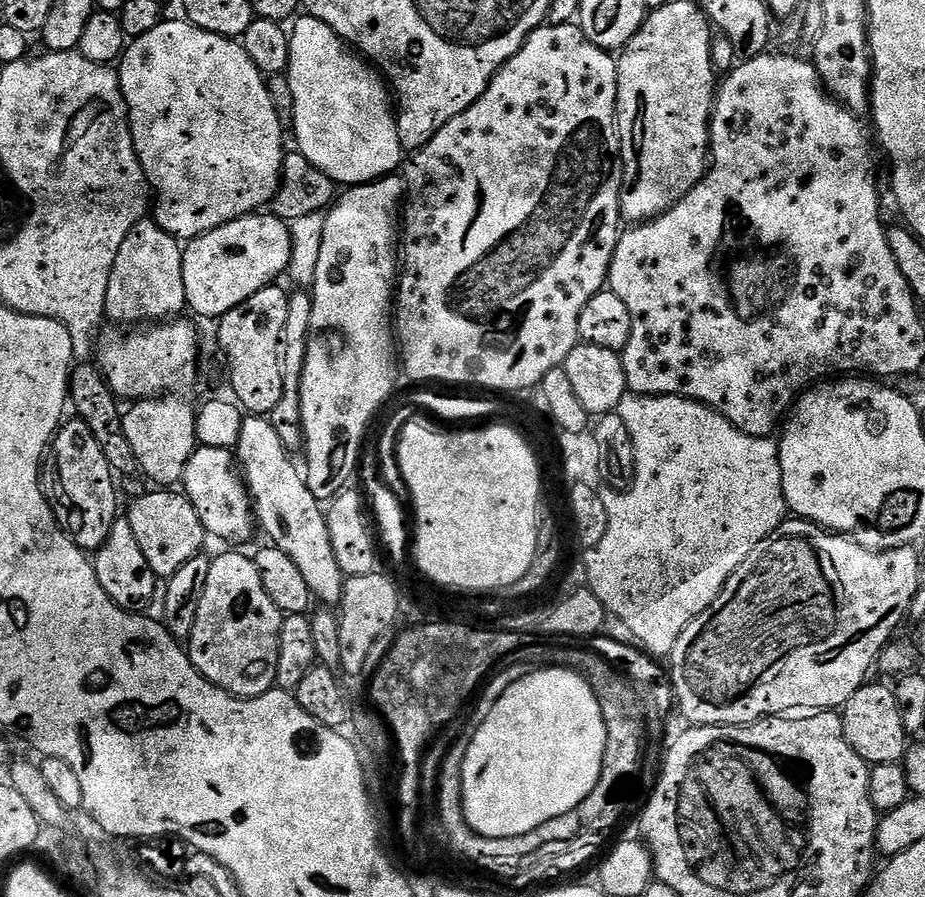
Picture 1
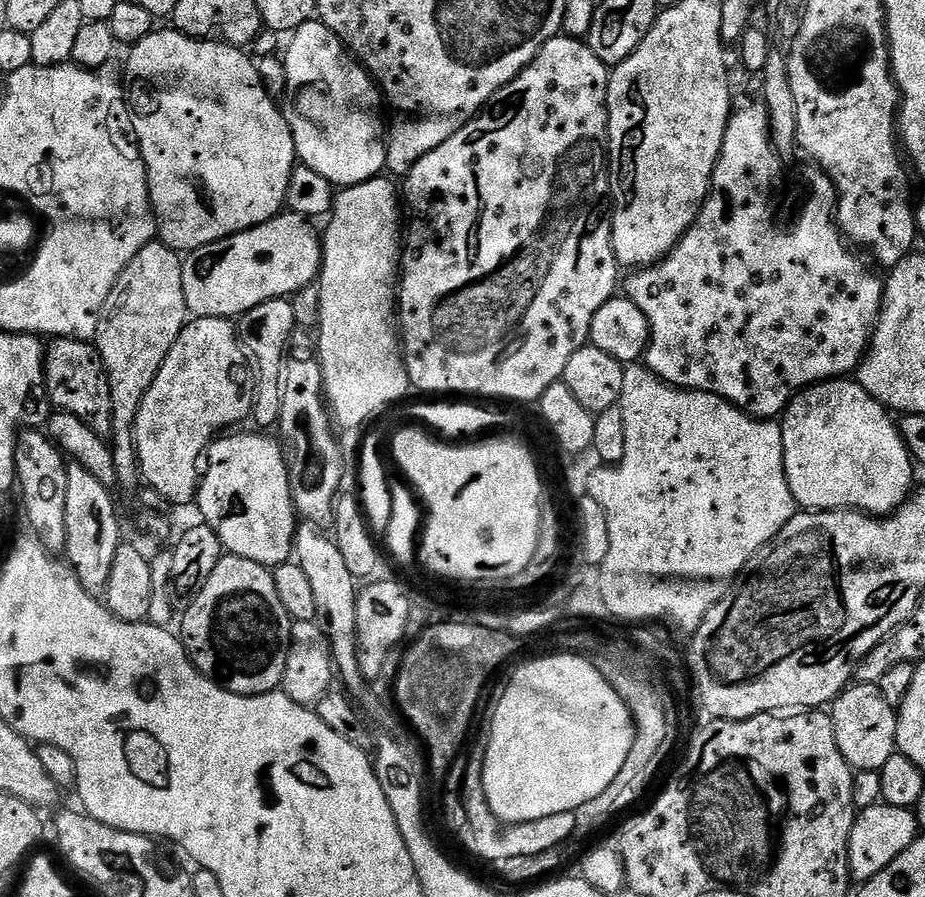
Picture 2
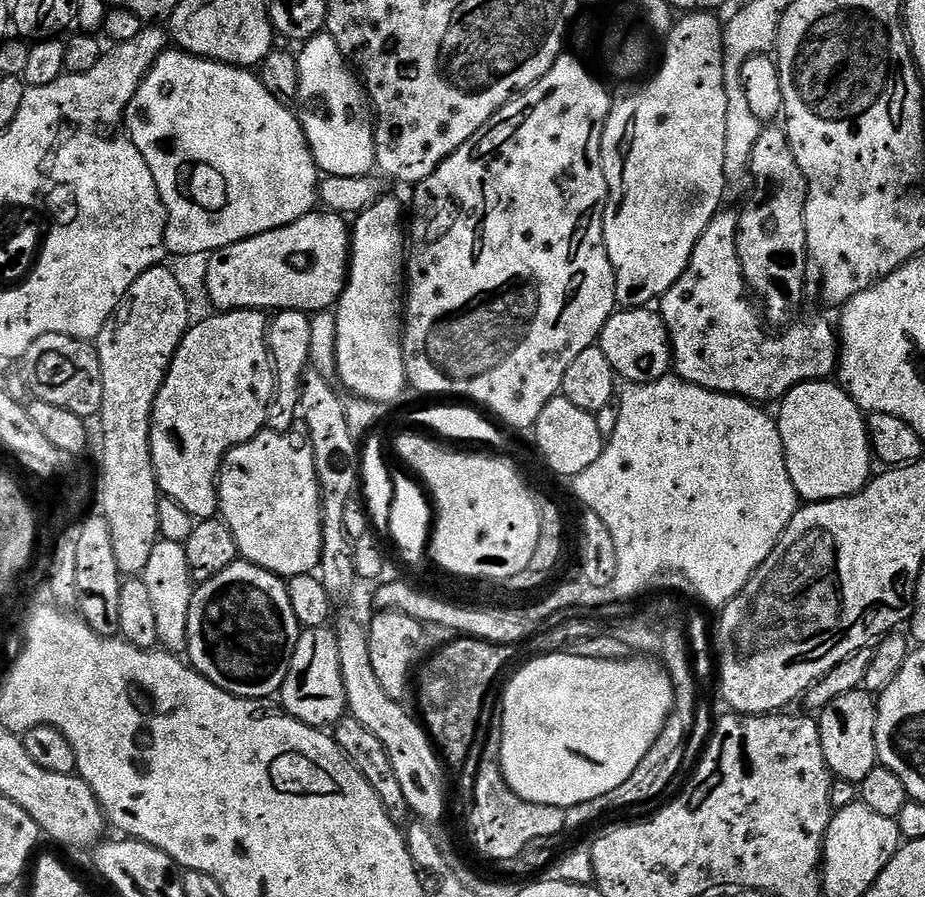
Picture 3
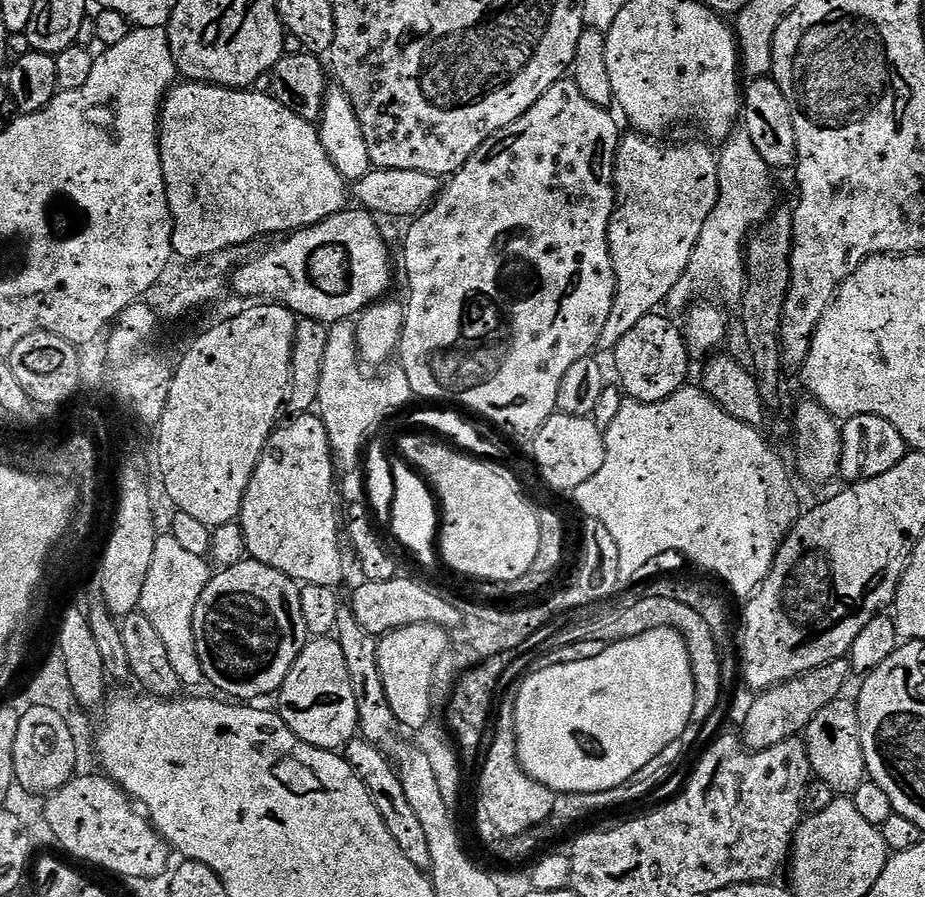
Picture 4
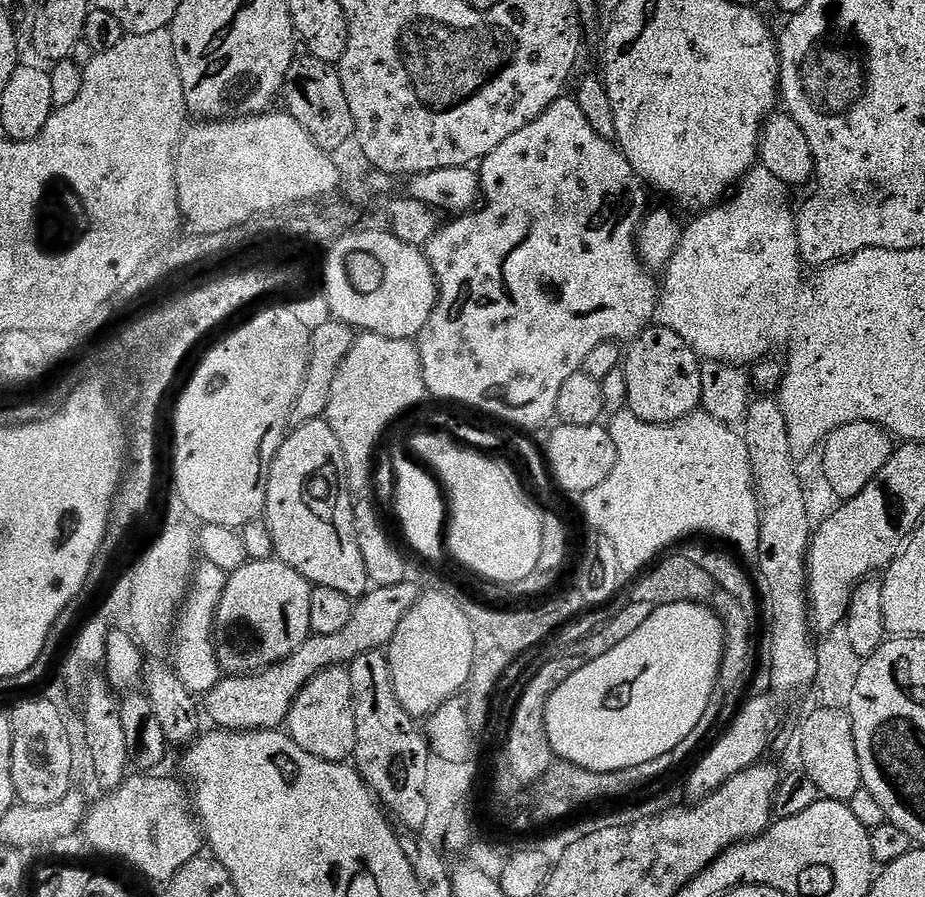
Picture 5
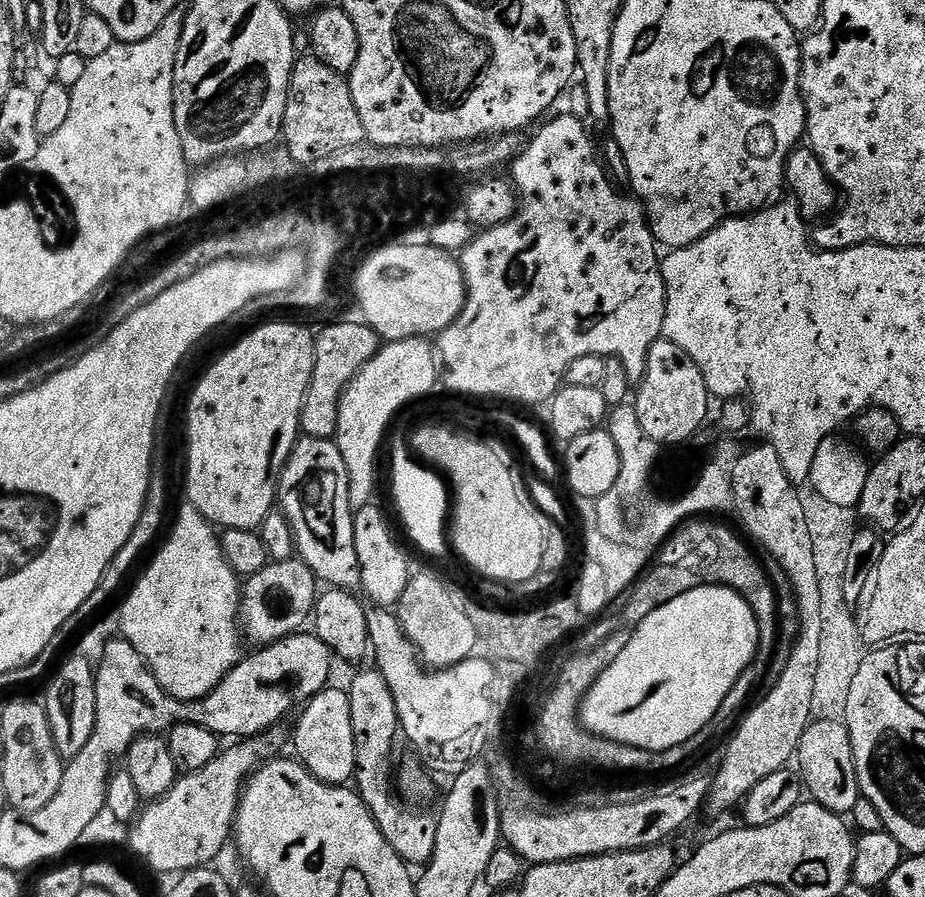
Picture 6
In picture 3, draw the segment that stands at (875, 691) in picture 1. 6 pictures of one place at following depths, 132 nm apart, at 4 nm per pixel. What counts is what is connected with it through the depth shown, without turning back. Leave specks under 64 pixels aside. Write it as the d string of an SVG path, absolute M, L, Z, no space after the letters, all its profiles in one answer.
M857 690L838 694L834 702L819 709L818 723L822 738L822 754L826 754L828 769L837 780L849 780L860 785L878 766L876 759L876 705L873 693Z

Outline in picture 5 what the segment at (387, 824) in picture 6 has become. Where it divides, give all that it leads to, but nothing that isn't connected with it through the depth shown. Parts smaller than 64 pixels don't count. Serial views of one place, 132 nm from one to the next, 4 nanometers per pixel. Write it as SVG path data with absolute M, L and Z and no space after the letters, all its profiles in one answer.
M383 651L368 652L362 654L360 657L354 658L352 662L347 665L347 670L350 674L350 686L352 687L352 704L356 708L354 710L354 718L356 719L356 750L354 753L354 767L356 771L360 773L365 784L372 789L377 801L379 801L379 803L386 809L387 815L391 817L391 819L395 821L401 829L404 827L404 830L420 830L426 820L426 794L423 791L426 787L426 772L430 761L430 745L428 743L428 737L422 731L421 725L420 728L416 725L419 723L417 723L413 716L406 710L402 710L402 706L394 694L394 686L392 685L392 679L390 678L388 658Z

